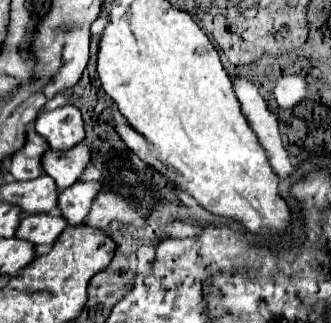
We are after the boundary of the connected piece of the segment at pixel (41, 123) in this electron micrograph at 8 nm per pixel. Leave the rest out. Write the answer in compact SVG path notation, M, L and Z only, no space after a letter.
M75 106L43 110L35 120L35 130L53 150L69 150L85 138L81 112Z

